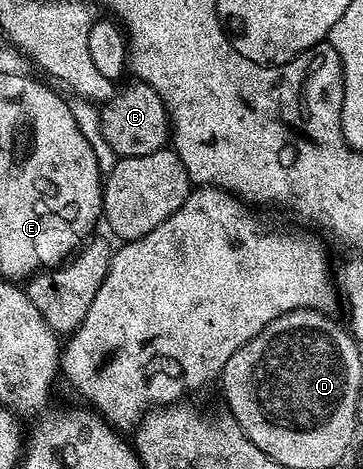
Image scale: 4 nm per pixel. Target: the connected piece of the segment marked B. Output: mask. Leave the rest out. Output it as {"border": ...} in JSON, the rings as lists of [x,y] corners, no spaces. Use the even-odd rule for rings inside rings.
{"border":[[[134,78],[131,81],[119,92],[117,89],[99,111],[99,128],[103,131],[104,141],[108,142],[118,158],[139,156],[165,148],[170,136],[170,116],[166,113],[160,94],[156,94],[156,90],[142,80]]]}

